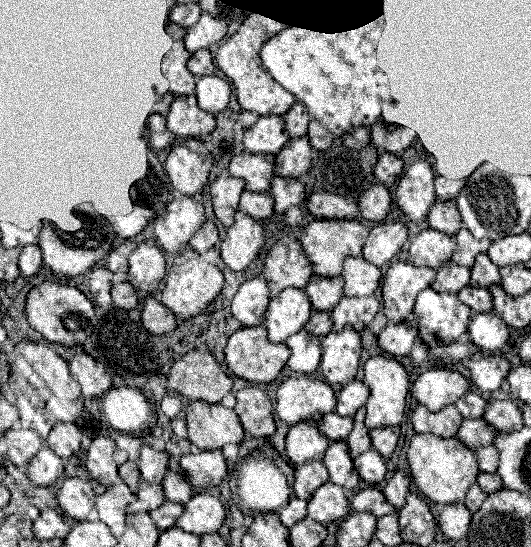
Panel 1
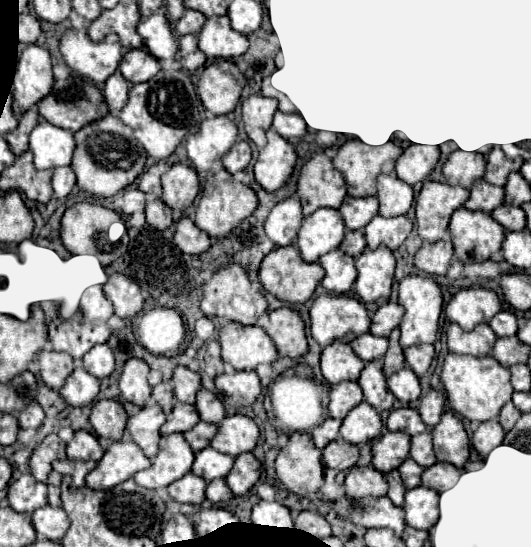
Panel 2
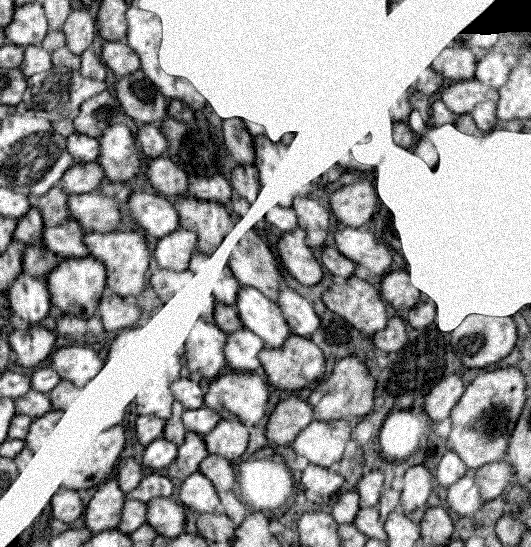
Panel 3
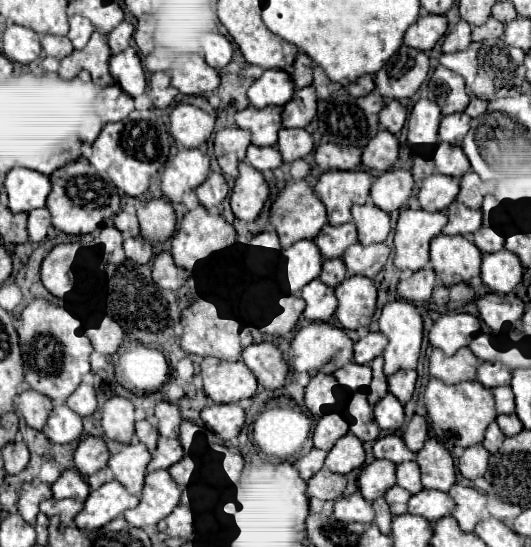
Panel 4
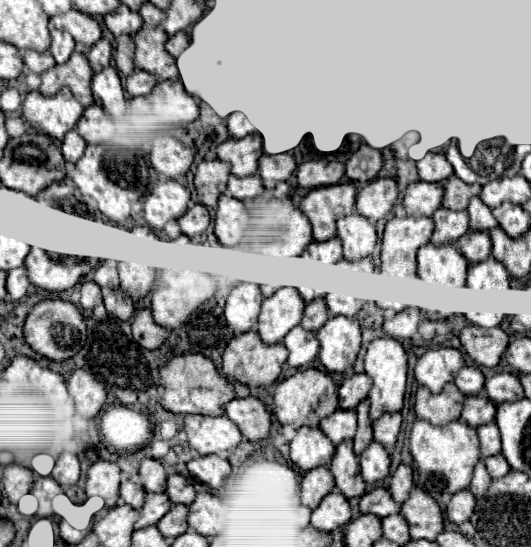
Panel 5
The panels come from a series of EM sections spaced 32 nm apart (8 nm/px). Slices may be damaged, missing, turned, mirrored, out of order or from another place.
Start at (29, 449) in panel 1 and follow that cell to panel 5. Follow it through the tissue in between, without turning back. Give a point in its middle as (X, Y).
(16, 481)

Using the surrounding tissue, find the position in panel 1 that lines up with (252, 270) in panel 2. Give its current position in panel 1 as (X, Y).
(218, 350)

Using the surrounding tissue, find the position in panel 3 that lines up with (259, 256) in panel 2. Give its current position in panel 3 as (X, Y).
(324, 349)

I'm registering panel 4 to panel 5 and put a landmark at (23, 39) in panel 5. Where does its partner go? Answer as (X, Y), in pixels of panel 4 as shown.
(42, 24)

